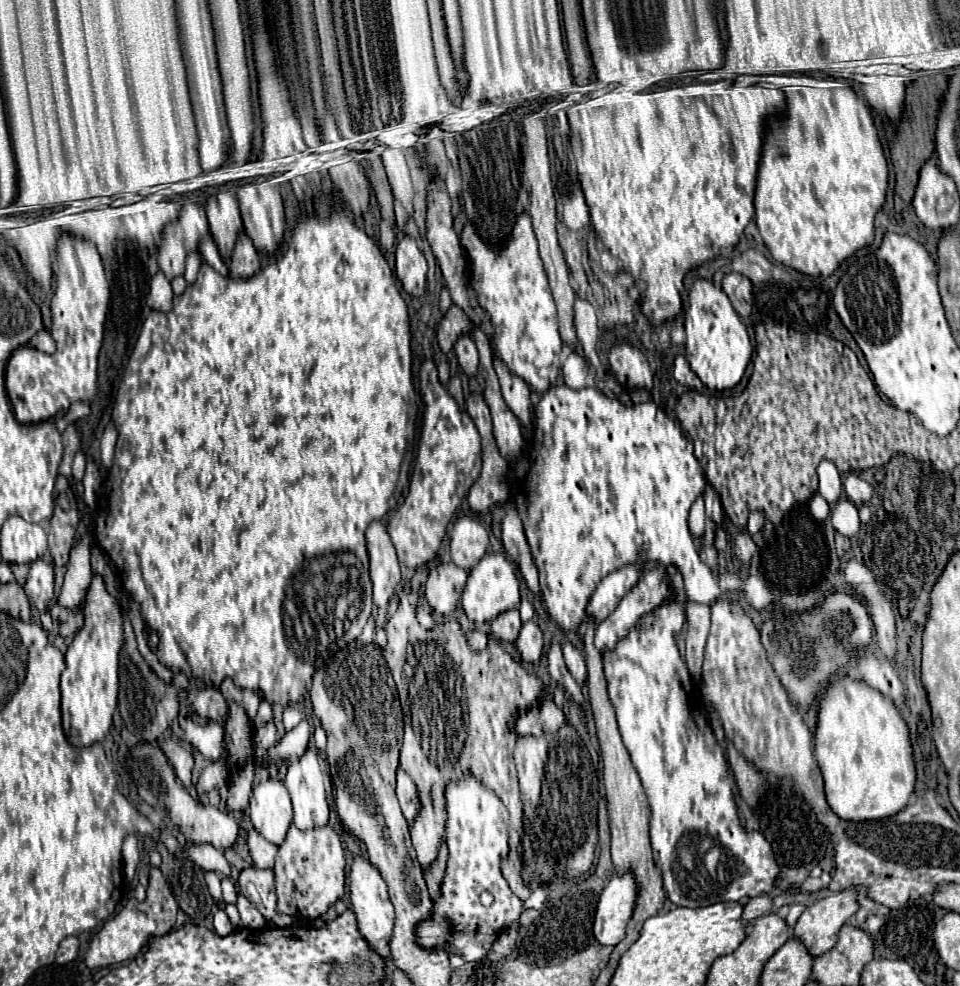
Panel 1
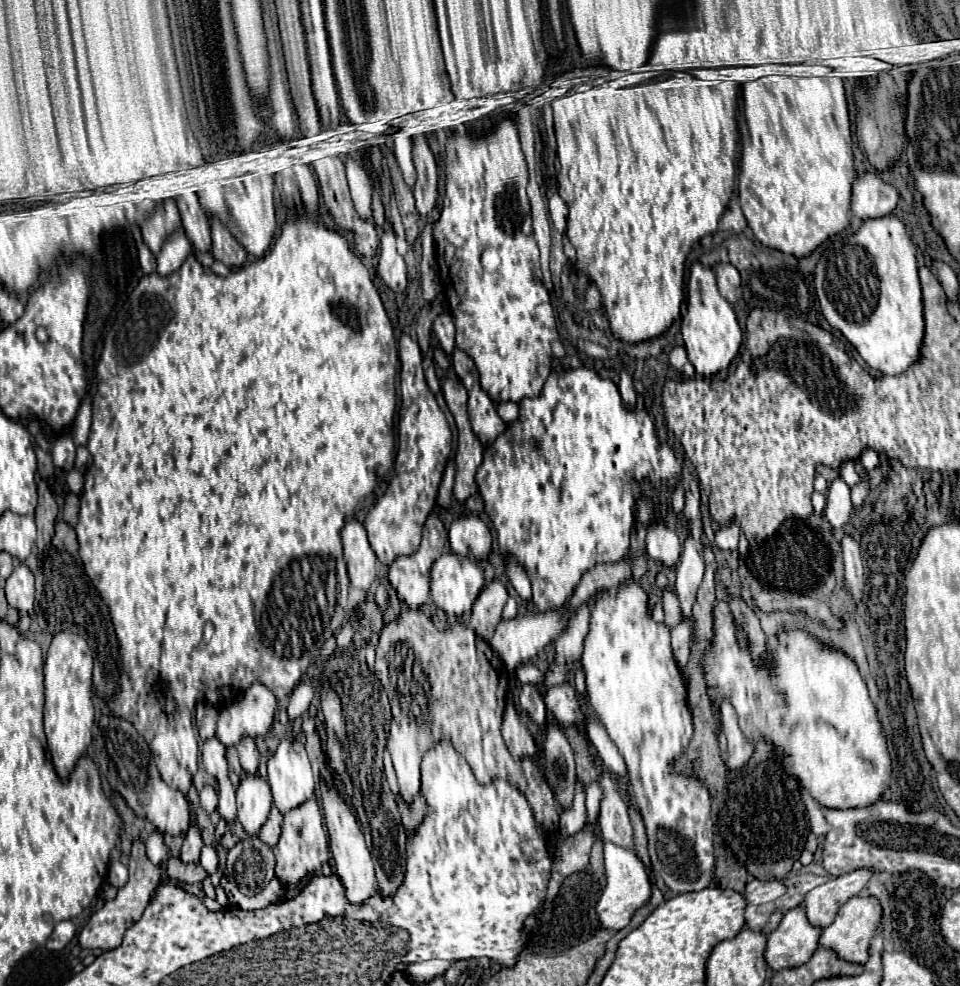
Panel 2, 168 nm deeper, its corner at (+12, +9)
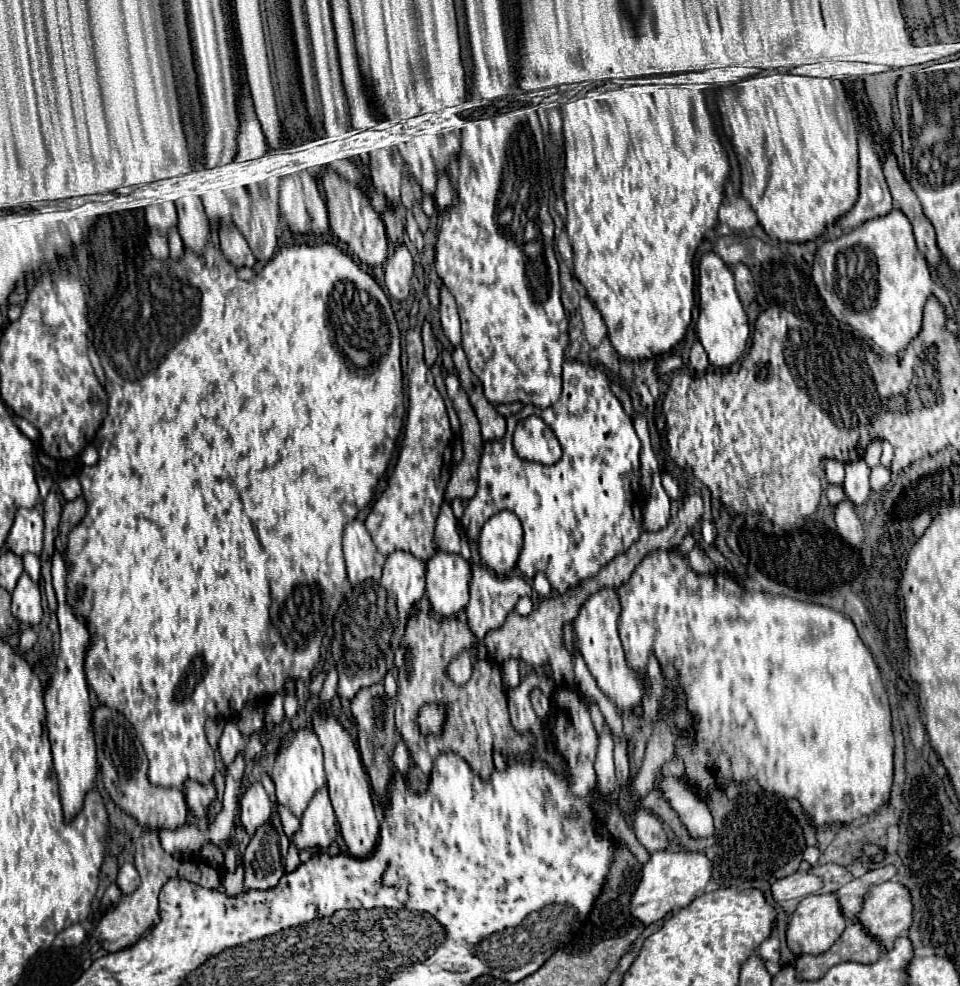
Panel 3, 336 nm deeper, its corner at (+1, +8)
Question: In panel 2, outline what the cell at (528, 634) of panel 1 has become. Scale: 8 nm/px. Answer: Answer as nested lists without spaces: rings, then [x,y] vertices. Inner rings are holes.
[[[558,609],[558,611],[538,613],[538,615],[524,615],[524,617],[518,615],[518,617],[508,619],[508,621],[502,619],[494,637],[492,637],[492,641],[490,641],[490,647],[498,653],[498,657],[504,661],[504,665],[512,671],[516,665],[534,659],[540,649],[544,649],[550,641],[554,641],[564,631],[564,627],[568,625],[570,615],[572,613],[566,613],[566,611]]]

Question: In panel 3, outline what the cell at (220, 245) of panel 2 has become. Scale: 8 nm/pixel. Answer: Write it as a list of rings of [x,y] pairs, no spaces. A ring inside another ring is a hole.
[[[221,224],[219,240],[221,240],[221,252],[225,254],[225,258],[233,266],[241,268],[241,266],[253,266],[255,264],[255,256],[251,252],[247,240],[235,228],[235,224]]]

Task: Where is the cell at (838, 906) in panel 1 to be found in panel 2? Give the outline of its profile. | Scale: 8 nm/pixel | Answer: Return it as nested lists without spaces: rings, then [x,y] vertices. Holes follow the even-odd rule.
[[[856,869],[852,873],[840,875],[836,879],[830,879],[828,883],[812,889],[806,897],[804,897],[804,907],[806,907],[806,915],[808,921],[816,927],[828,927],[838,909],[854,895],[860,895],[866,887],[866,883],[870,881],[872,871],[870,869]]]

